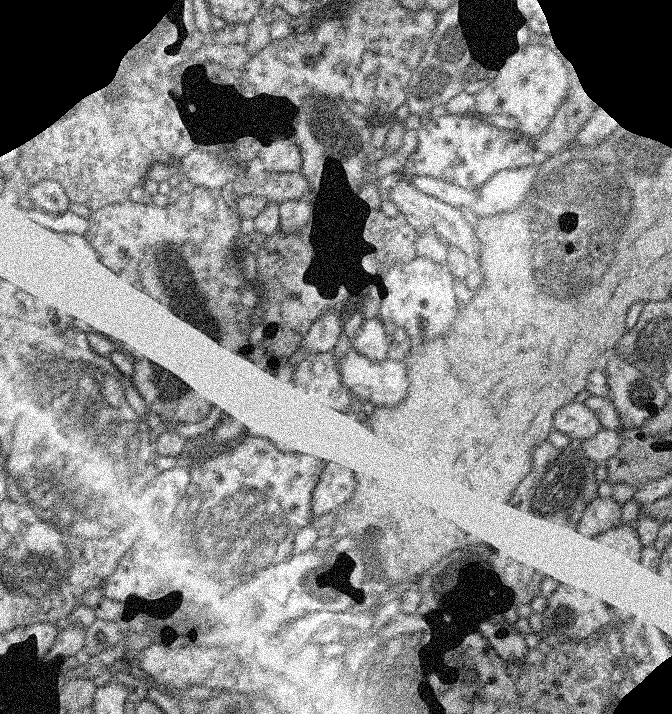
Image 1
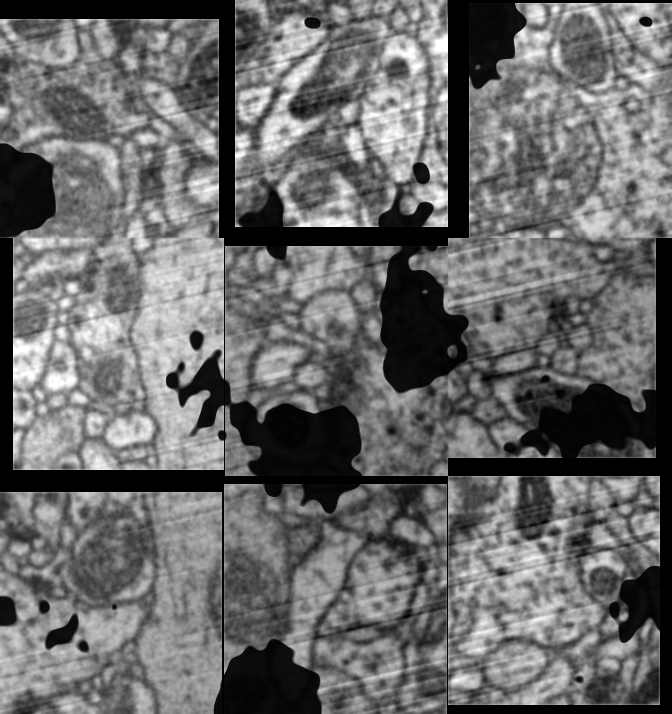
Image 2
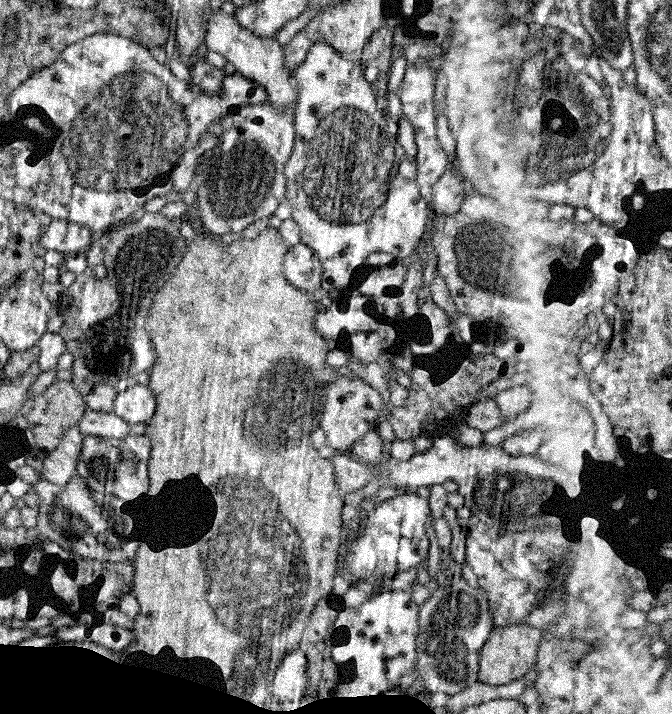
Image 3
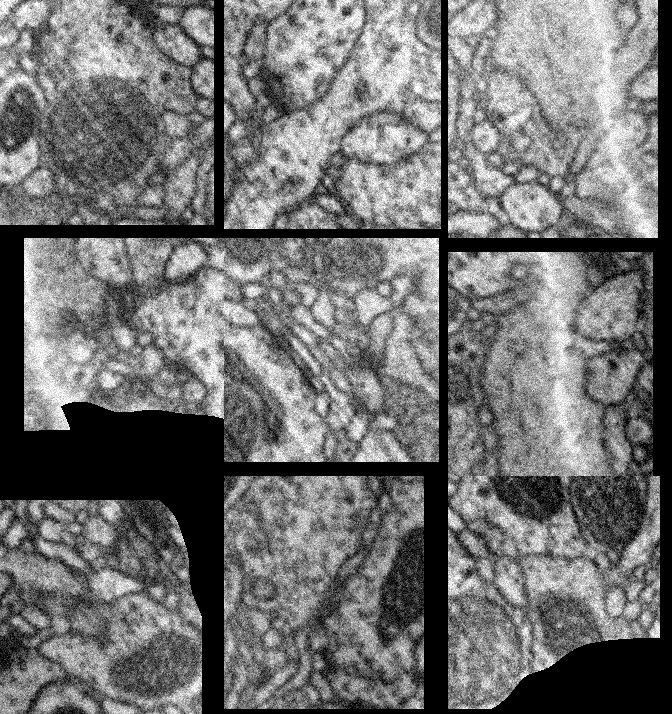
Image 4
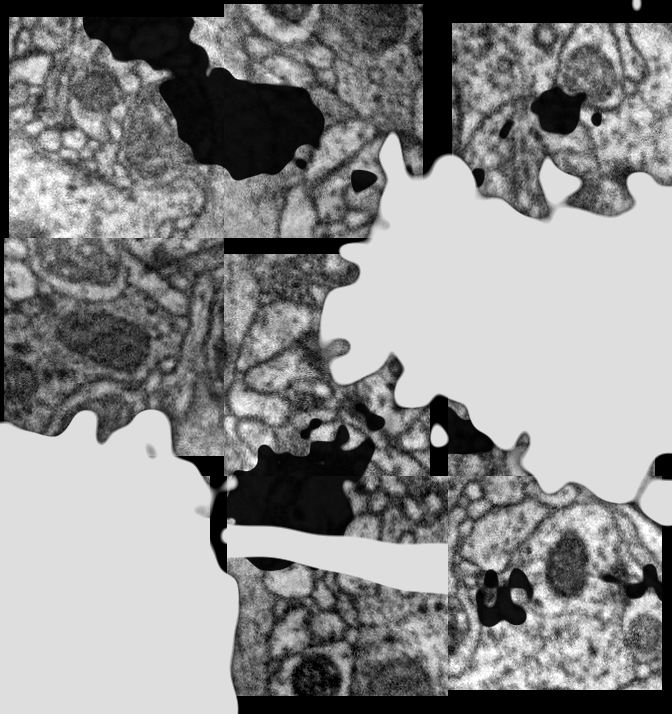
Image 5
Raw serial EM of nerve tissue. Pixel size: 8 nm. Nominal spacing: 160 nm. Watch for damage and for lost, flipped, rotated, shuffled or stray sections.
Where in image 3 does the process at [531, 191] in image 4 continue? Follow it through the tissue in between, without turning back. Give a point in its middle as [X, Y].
[136, 404]

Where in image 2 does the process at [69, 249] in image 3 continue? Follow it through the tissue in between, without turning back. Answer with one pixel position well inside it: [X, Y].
[66, 263]

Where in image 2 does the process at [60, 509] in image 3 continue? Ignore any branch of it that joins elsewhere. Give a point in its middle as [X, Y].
[113, 561]

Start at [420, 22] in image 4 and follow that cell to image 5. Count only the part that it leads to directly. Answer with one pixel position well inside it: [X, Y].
[592, 75]

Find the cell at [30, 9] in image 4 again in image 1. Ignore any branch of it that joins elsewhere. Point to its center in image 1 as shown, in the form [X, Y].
[317, 382]

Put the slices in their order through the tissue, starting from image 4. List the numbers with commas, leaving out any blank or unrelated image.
4, 5, 2, 1, 3

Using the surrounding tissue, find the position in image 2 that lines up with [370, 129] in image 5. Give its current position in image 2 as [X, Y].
[360, 548]

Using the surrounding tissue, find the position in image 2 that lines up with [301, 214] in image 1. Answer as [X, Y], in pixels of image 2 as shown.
[448, 404]

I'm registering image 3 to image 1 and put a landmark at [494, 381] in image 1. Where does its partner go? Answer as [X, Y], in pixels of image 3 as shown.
[225, 386]

